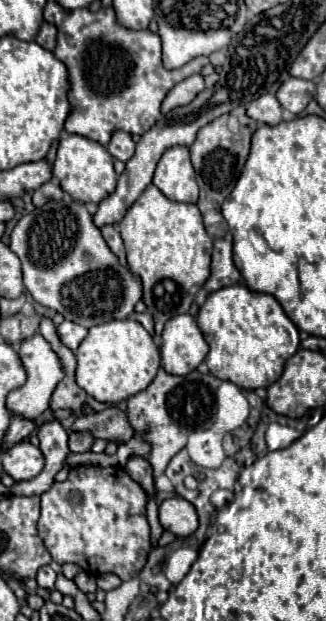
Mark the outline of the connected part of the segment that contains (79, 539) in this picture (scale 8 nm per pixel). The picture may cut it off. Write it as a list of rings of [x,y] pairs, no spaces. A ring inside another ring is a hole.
[[[120,465],[72,467],[64,483],[54,483],[42,495],[38,535],[58,565],[76,563],[86,573],[114,573],[122,581],[128,581],[144,567],[150,551],[146,501],[148,495]],[[72,489],[78,489],[84,497],[78,505],[68,499]]]

